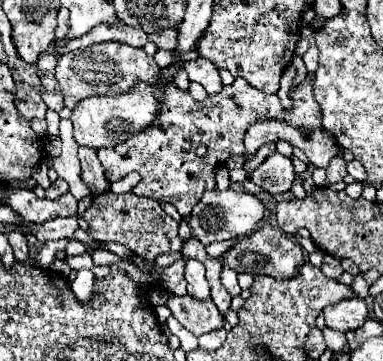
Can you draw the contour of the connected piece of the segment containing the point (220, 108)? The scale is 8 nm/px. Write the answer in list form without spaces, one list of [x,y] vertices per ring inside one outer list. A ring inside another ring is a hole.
[[[308,76],[298,90],[292,94],[292,102],[294,108],[290,112],[286,112],[280,104],[278,94],[264,94],[262,90],[250,86],[244,78],[236,78],[230,86],[224,86],[218,94],[210,94],[206,96],[202,102],[192,100],[190,94],[186,90],[180,90],[174,82],[166,82],[164,84],[164,96],[156,96],[158,100],[158,108],[160,108],[160,116],[156,118],[156,122],[148,128],[144,128],[142,132],[138,132],[134,138],[130,138],[130,142],[122,142],[116,148],[100,148],[98,149],[98,160],[104,166],[106,178],[110,182],[116,182],[120,178],[124,178],[130,172],[138,172],[140,174],[140,182],[132,188],[134,194],[138,196],[146,196],[146,198],[156,198],[160,202],[170,202],[176,206],[176,210],[186,218],[190,216],[192,208],[198,204],[198,200],[202,198],[202,192],[206,190],[214,190],[216,188],[216,168],[226,164],[226,160],[234,154],[244,154],[244,134],[248,130],[250,124],[256,124],[258,120],[266,120],[266,116],[272,116],[274,120],[282,120],[288,122],[290,126],[302,130],[304,134],[310,134],[312,130],[320,128],[320,106],[316,104],[314,96],[312,96],[312,76]],[[198,146],[206,146],[206,156],[198,156],[196,148]]]

